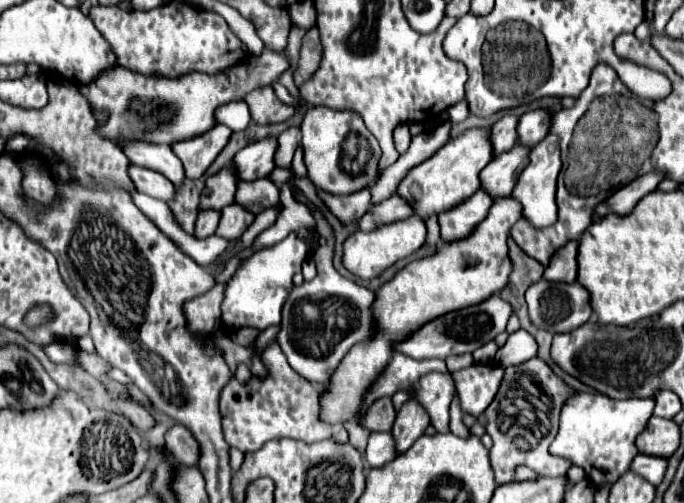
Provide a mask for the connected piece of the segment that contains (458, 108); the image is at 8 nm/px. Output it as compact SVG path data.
M460 100L460 102L456 102L454 106L450 106L450 120L452 122L462 122L462 120L466 120L468 118L468 104L466 104L466 100Z

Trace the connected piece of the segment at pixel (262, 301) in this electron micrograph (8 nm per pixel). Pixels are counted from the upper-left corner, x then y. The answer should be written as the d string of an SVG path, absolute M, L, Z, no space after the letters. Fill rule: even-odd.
M314 232L308 238L300 238L298 234L288 234L282 242L256 250L250 258L244 258L234 272L234 276L226 284L226 296L222 302L222 324L224 330L238 330L244 326L254 326L258 330L266 330L268 326L280 324L282 320L282 306L286 298L290 296L290 290L294 288L292 276L300 272L302 262L310 254L310 240L314 238Z

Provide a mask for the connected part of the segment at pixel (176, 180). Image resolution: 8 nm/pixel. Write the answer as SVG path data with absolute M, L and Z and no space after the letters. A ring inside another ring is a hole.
M124 142L122 152L128 156L132 164L158 170L174 186L180 186L186 180L184 166L170 146L158 146L158 144L148 144L148 142Z

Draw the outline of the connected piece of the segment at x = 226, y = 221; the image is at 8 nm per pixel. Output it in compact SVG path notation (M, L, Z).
M230 204L226 206L226 210L222 210L216 236L226 238L226 240L236 240L252 224L252 220L254 220L254 214L246 212L238 204Z

